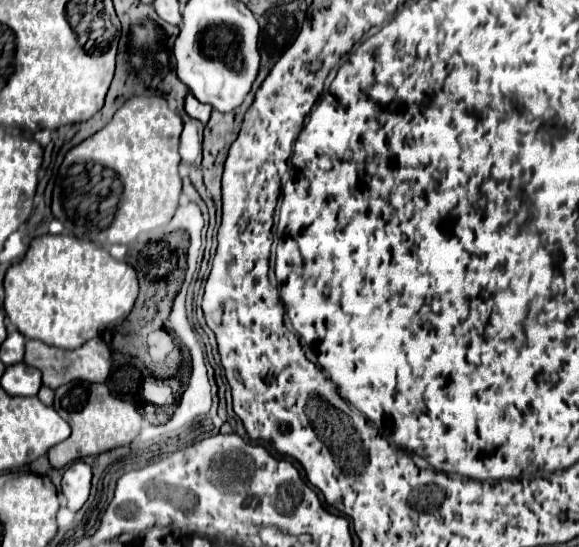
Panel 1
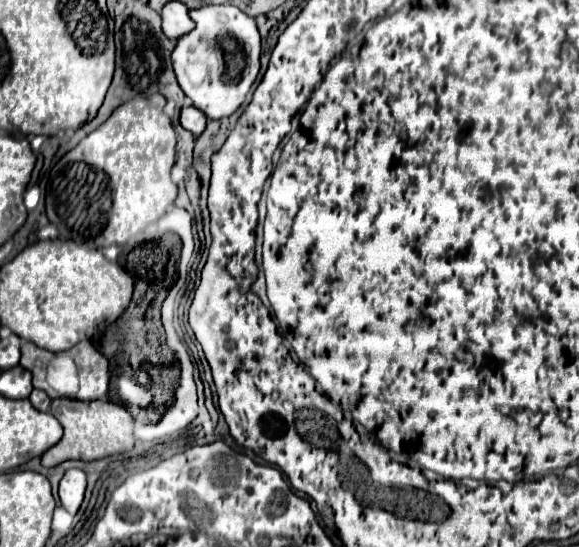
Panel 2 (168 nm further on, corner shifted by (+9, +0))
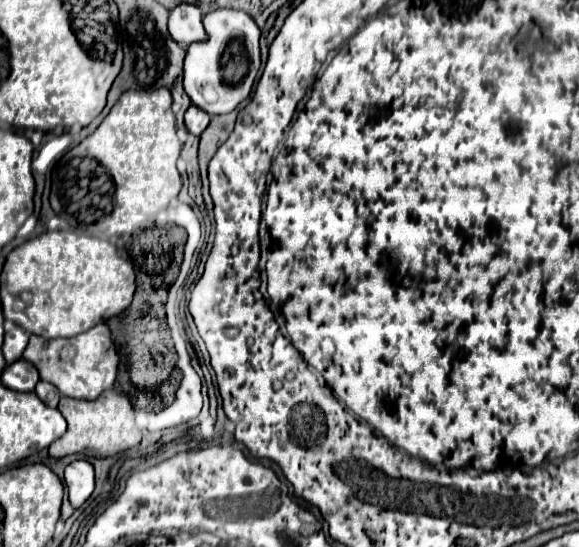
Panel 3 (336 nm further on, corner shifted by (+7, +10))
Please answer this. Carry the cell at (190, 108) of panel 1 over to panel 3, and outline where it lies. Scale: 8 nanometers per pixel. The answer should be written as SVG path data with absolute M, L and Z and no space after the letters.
M189 106L189 110L185 112L185 126L191 134L199 136L207 126L209 126L209 116L207 112L203 112L201 108L195 108L195 106Z

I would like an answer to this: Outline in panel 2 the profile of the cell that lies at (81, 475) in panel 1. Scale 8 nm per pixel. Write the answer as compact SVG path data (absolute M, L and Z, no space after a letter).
M71 468L65 472L65 476L59 482L59 498L63 502L63 508L69 514L77 514L83 496L85 496L85 472L79 468Z

